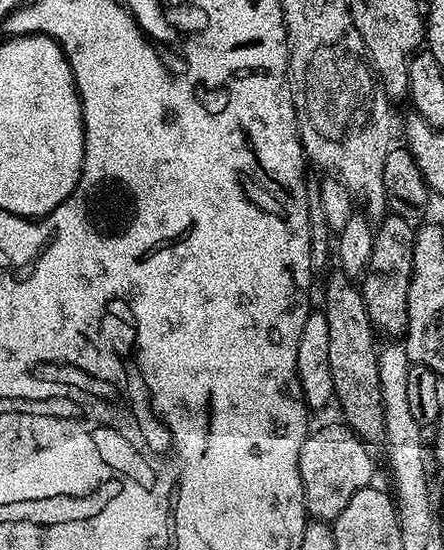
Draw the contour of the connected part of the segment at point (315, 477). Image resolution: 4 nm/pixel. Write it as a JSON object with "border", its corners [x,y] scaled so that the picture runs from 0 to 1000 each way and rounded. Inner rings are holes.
{"border":[[[779,769],[761,771],[703,778],[678,813],[673,836],[691,938],[739,951],[752,949],[755,940],[777,929],[777,915],[786,915],[804,893],[829,887],[845,867],[845,838],[827,818],[833,815]]]}

